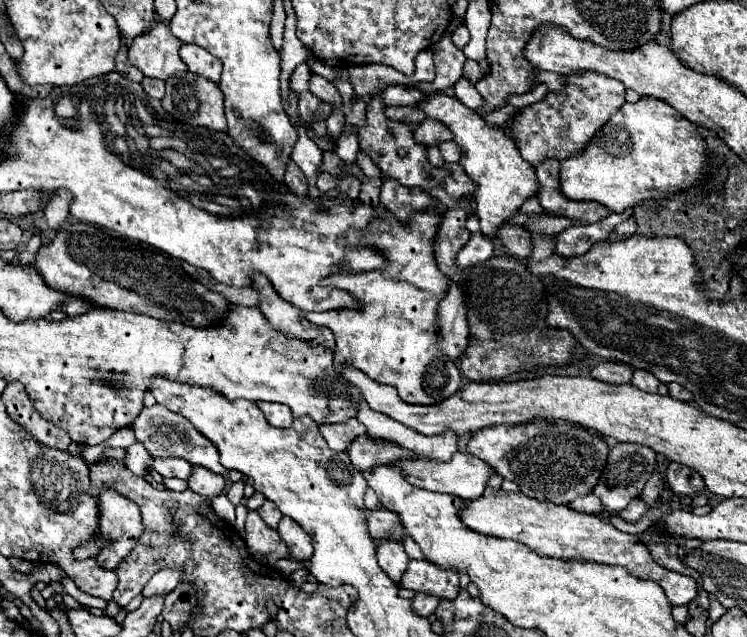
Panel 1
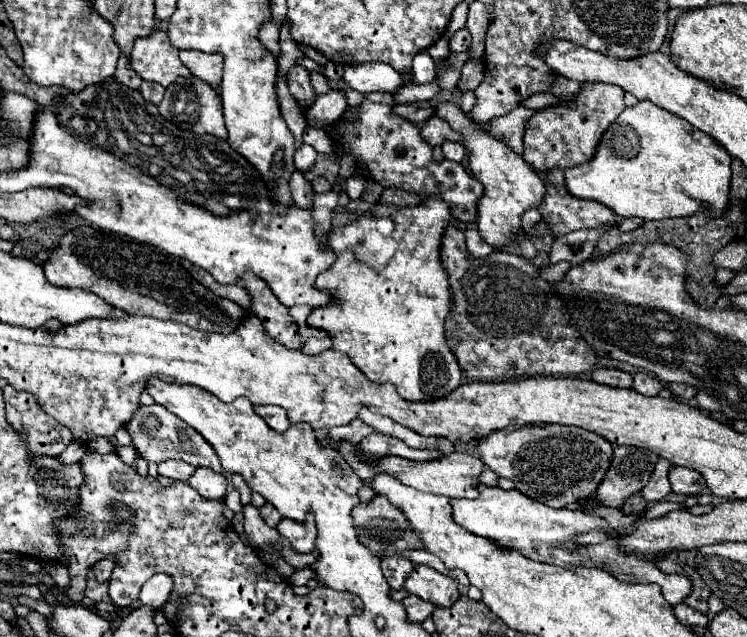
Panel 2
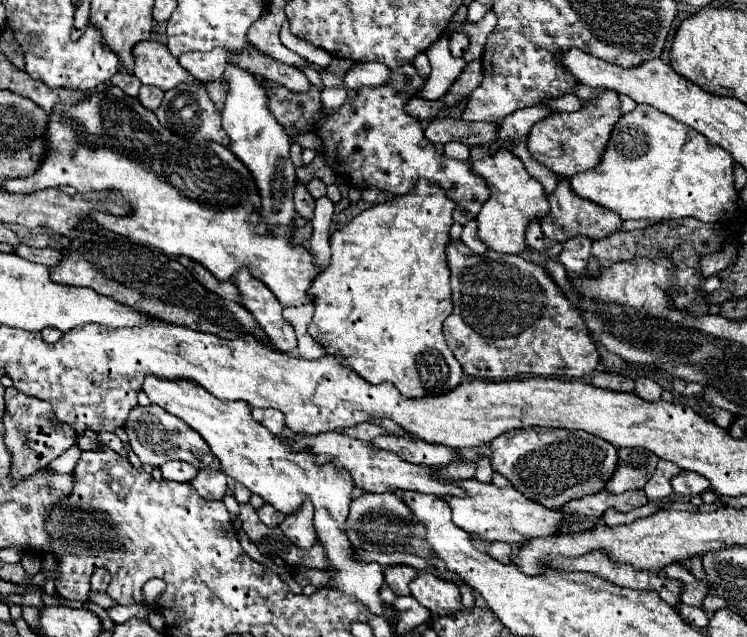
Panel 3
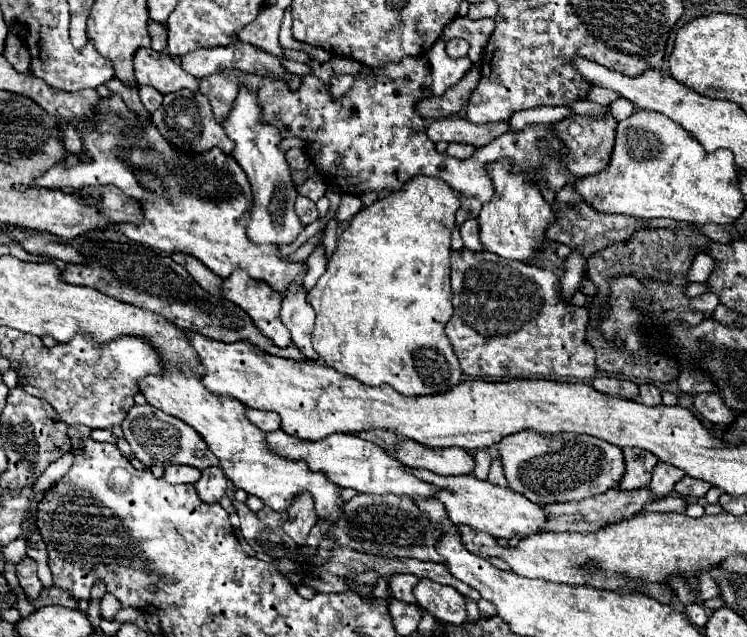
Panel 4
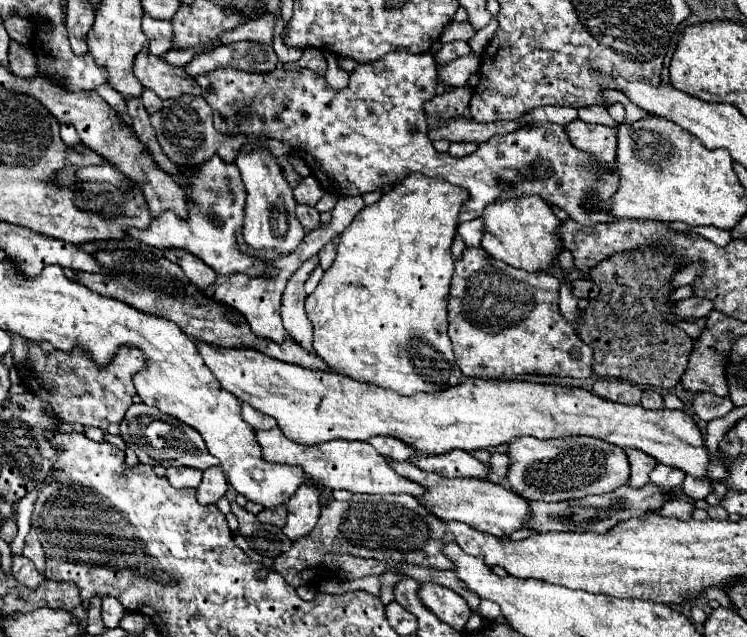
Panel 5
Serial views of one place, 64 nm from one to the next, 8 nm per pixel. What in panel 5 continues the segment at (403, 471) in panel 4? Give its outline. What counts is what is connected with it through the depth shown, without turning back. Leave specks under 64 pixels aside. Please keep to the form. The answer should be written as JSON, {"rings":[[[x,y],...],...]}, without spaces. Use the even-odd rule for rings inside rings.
{"rings":[[[280,428],[272,430],[258,430],[258,442],[262,446],[262,456],[268,462],[278,464],[298,464],[304,468],[306,476],[312,478],[316,484],[322,484],[328,490],[350,490],[350,492],[364,492],[364,494],[410,494],[418,500],[424,496],[426,488],[396,474],[390,462],[380,456],[370,442],[360,440],[330,440],[328,444],[296,444],[288,440]]]}

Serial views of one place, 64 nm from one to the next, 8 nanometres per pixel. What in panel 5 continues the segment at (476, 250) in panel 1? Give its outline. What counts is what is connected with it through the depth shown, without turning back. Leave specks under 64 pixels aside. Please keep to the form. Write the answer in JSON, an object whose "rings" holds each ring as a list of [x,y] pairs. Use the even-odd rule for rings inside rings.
{"rings":[[[474,218],[472,222],[458,224],[458,236],[464,240],[466,246],[478,248],[480,240],[482,240],[482,234],[484,234],[484,222],[482,222],[482,218]]]}

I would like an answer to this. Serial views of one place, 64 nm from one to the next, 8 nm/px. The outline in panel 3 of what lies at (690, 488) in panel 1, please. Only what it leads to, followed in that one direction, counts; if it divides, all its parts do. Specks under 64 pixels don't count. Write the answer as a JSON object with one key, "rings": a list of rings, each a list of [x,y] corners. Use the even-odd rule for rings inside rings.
{"rings":[[[682,470],[680,474],[676,474],[672,478],[672,488],[676,494],[680,496],[696,496],[696,494],[702,494],[704,490],[710,488],[709,481],[703,476],[686,470]]]}

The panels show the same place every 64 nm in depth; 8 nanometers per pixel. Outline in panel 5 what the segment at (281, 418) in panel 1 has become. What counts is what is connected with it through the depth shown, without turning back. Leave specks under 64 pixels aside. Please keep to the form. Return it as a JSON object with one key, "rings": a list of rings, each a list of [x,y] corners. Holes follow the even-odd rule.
{"rings":[[[242,404],[242,418],[248,420],[248,424],[254,430],[272,430],[272,428],[276,428],[276,420],[272,420],[272,416],[264,416],[262,412],[256,412],[248,404]]]}

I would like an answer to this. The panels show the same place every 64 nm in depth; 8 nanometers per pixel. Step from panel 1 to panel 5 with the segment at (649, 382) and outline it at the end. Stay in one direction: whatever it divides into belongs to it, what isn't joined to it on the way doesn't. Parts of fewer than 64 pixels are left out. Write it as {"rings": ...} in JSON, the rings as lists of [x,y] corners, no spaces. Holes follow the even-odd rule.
{"rings":[[[644,390],[642,392],[642,402],[640,402],[644,408],[652,408],[652,410],[658,410],[658,408],[662,408],[664,406],[664,402],[662,402],[662,396],[658,394],[658,392],[654,392],[654,390]]]}

